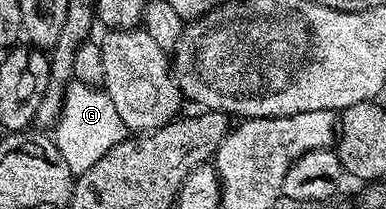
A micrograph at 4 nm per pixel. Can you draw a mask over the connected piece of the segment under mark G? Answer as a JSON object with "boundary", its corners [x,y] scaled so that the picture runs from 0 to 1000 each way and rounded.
{"boundary":[[[197,383],[179,397],[168,431],[158,541],[137,608],[137,660],[155,751],[174,780],[176,809],[194,847],[231,813],[288,703],[303,699],[332,646],[326,593],[319,589],[298,493],[272,445],[269,421]]]}

